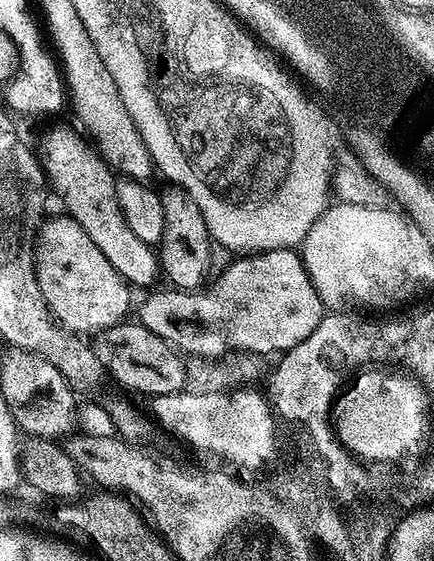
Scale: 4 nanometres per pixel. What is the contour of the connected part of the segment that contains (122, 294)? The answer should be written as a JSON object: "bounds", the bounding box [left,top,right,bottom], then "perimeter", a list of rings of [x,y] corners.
{"bounds":[37,216,131,336],"perimeter":[[[68,216],[60,217],[50,217],[37,235],[39,292],[53,321],[62,330],[77,336],[97,336],[126,321],[131,290],[77,221]]]}

